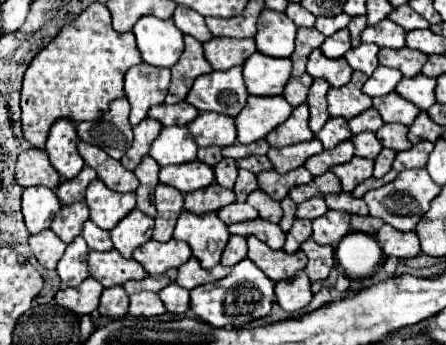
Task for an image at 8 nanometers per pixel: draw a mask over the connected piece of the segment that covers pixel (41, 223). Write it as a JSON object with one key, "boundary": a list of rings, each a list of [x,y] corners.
{"boundary":[[[44,186],[24,188],[22,194],[22,214],[30,234],[38,234],[50,228],[54,214],[60,210],[60,200],[54,190]]]}

